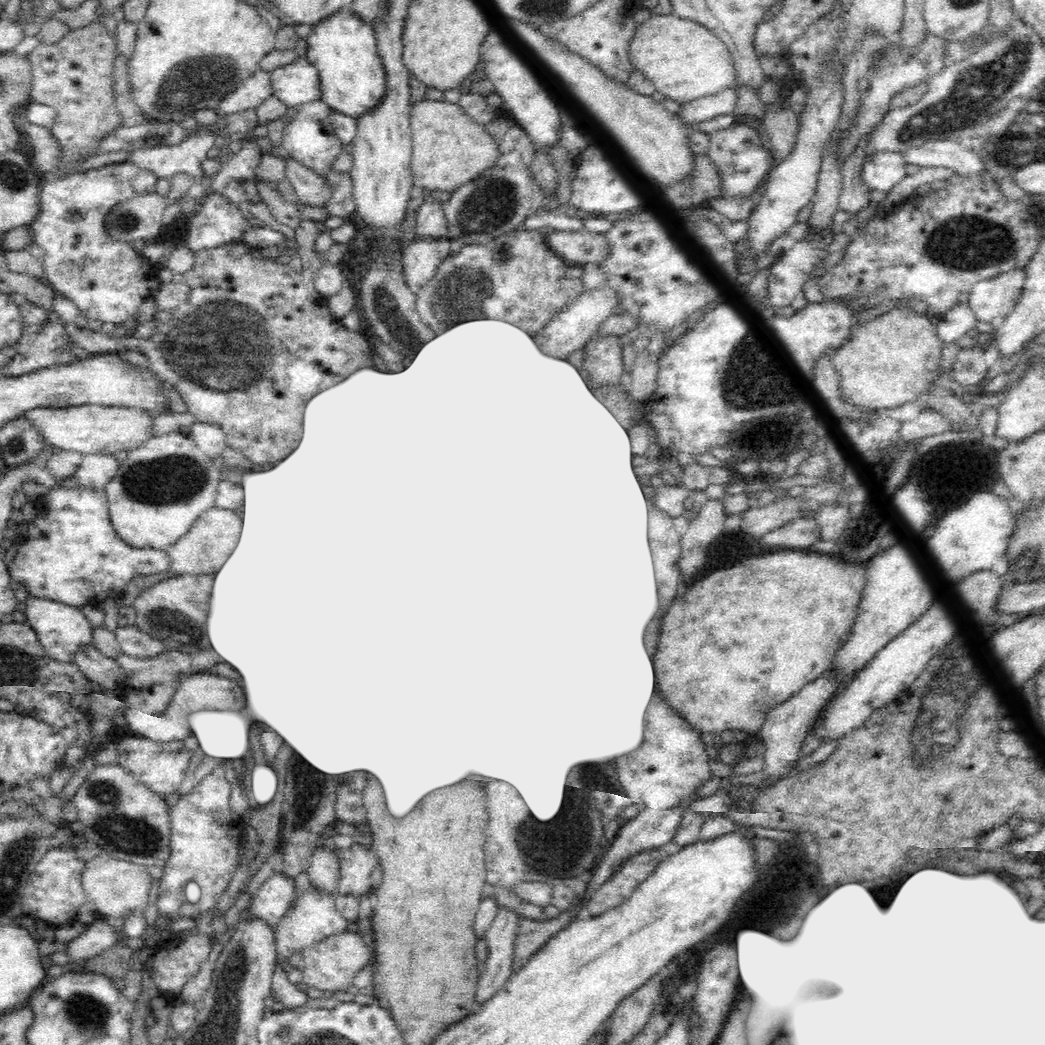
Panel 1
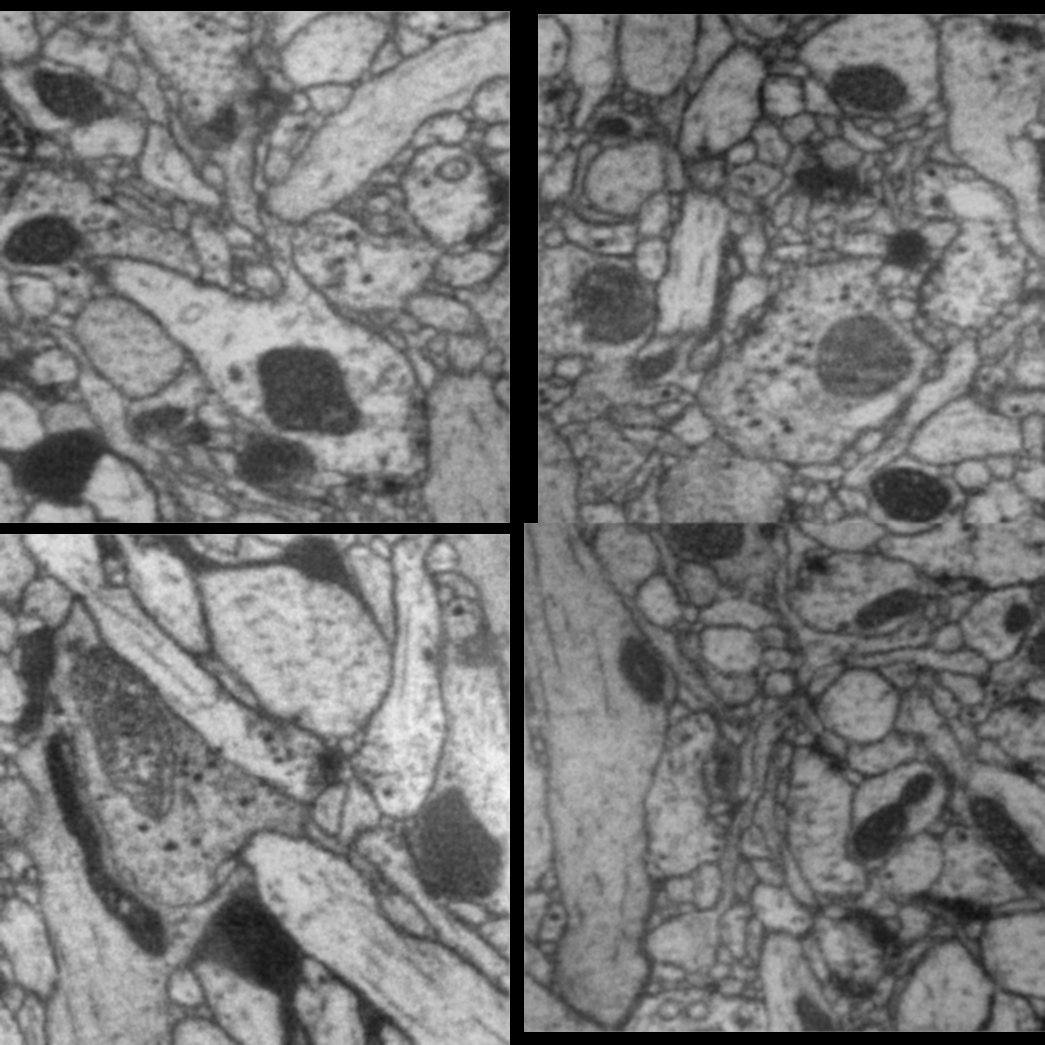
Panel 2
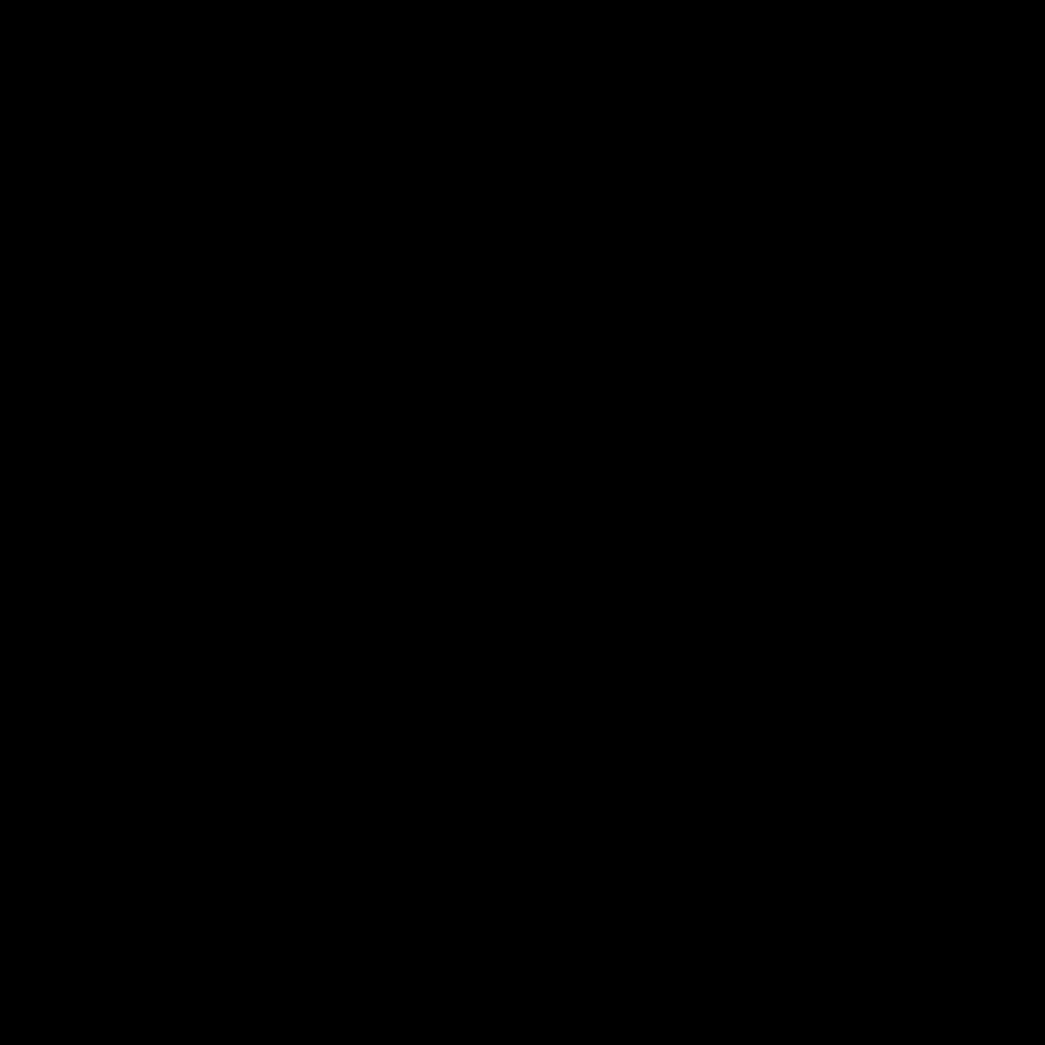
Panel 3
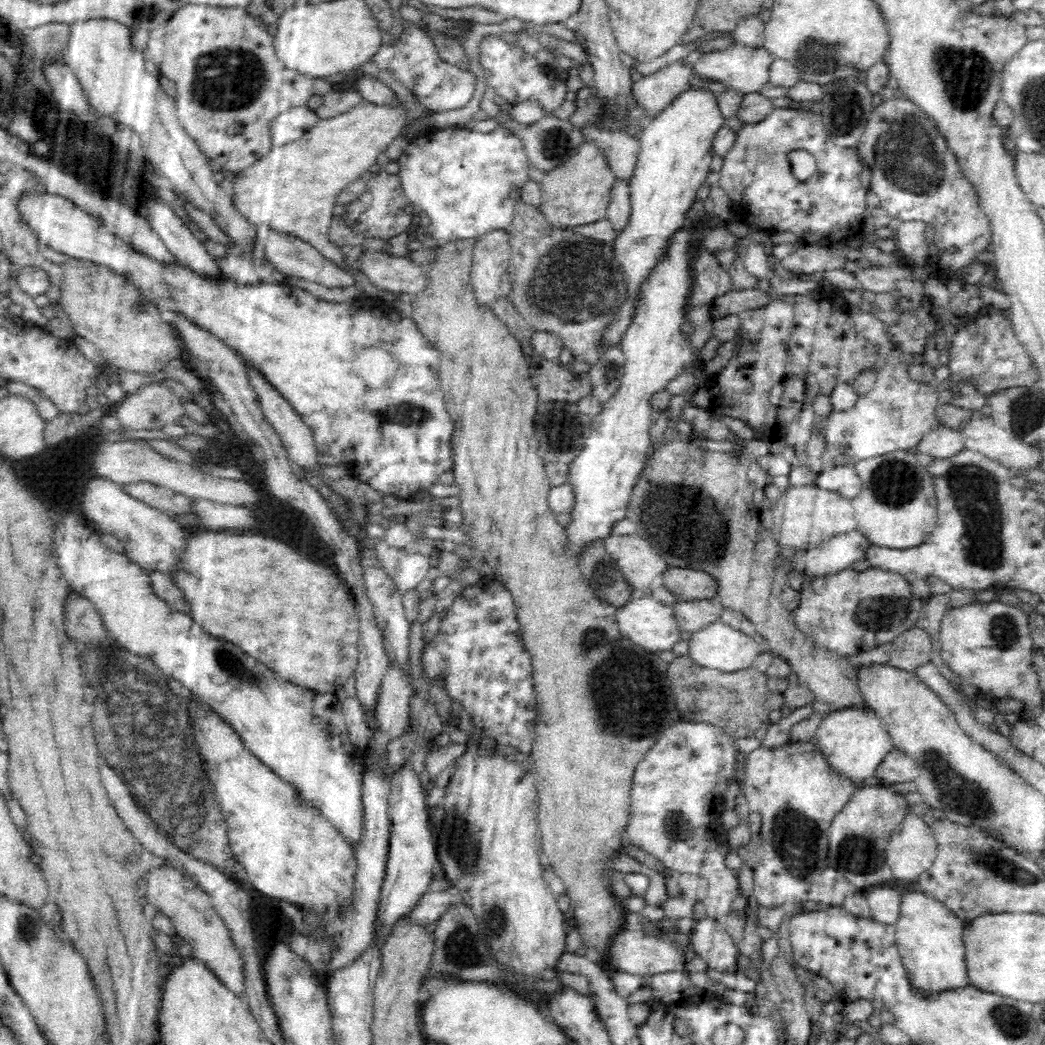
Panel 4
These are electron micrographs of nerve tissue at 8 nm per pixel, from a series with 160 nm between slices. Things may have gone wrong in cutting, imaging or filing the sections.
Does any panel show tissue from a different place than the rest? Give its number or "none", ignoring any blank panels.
none

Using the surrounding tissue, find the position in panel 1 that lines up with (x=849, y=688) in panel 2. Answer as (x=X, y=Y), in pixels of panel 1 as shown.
(x=216, y=703)

